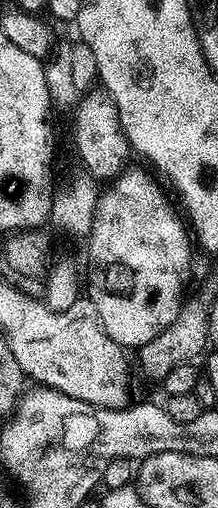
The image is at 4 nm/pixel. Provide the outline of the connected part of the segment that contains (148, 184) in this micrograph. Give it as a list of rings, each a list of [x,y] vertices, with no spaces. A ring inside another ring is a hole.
[[[130,168],[115,186],[116,190],[109,194],[104,192],[99,195],[92,230],[86,235],[88,254],[92,257],[92,271],[88,276],[86,274],[86,294],[92,299],[102,320],[102,328],[106,328],[110,340],[125,348],[139,348],[154,340],[158,332],[170,328],[170,324],[174,324],[179,316],[185,301],[184,277],[187,276],[188,265],[192,262],[194,244],[183,219],[180,220],[174,214],[173,208],[148,175]]]

